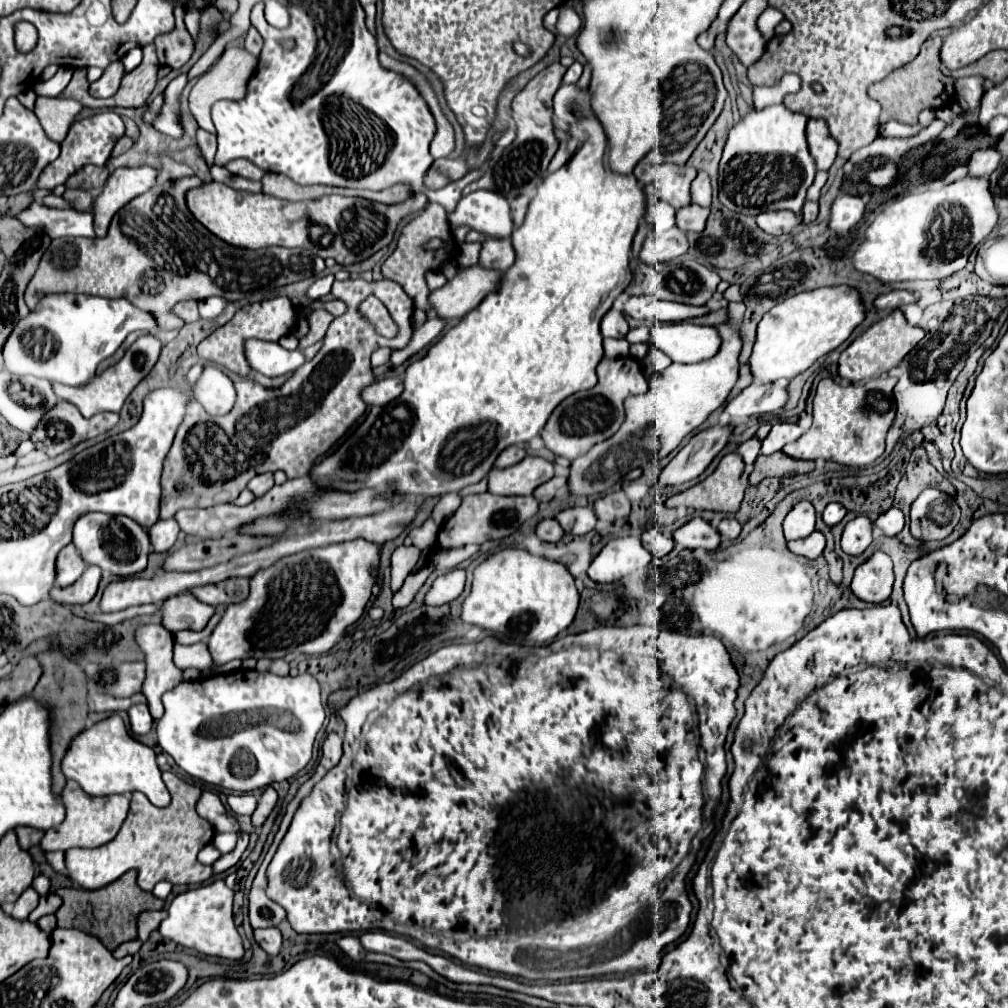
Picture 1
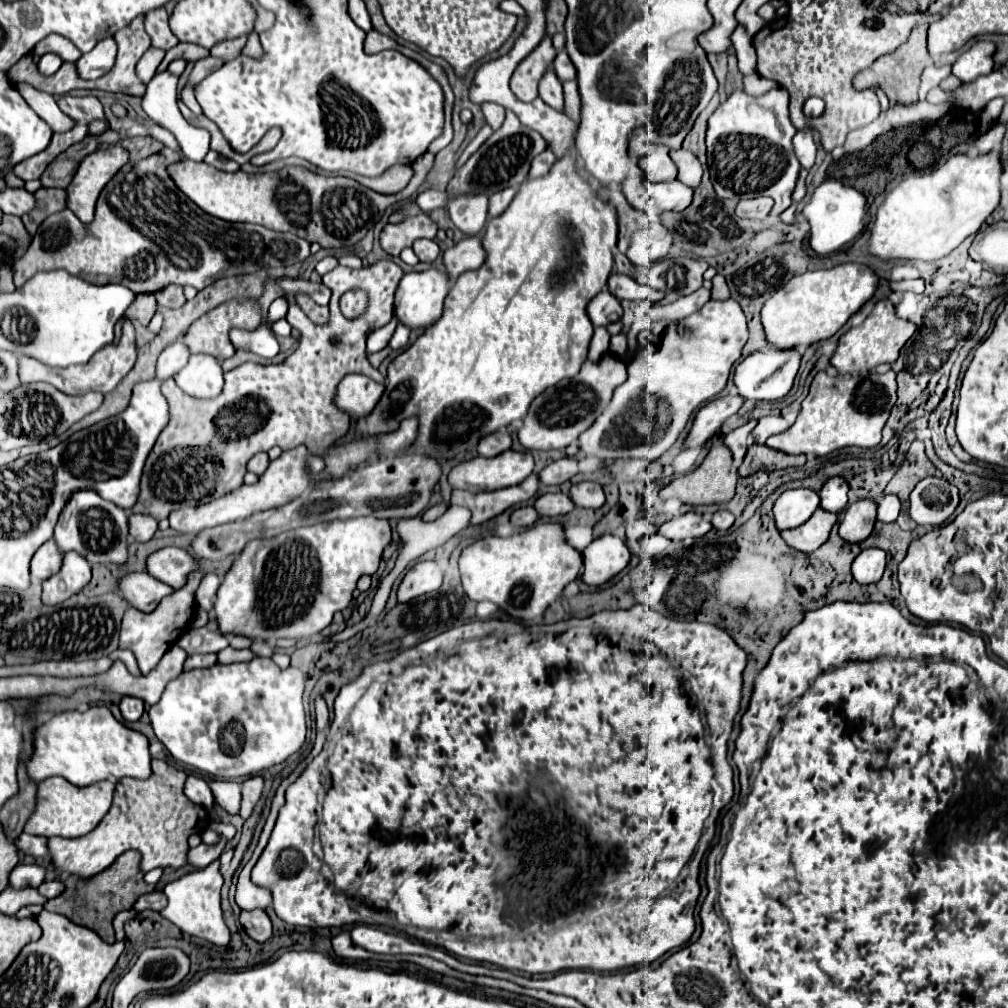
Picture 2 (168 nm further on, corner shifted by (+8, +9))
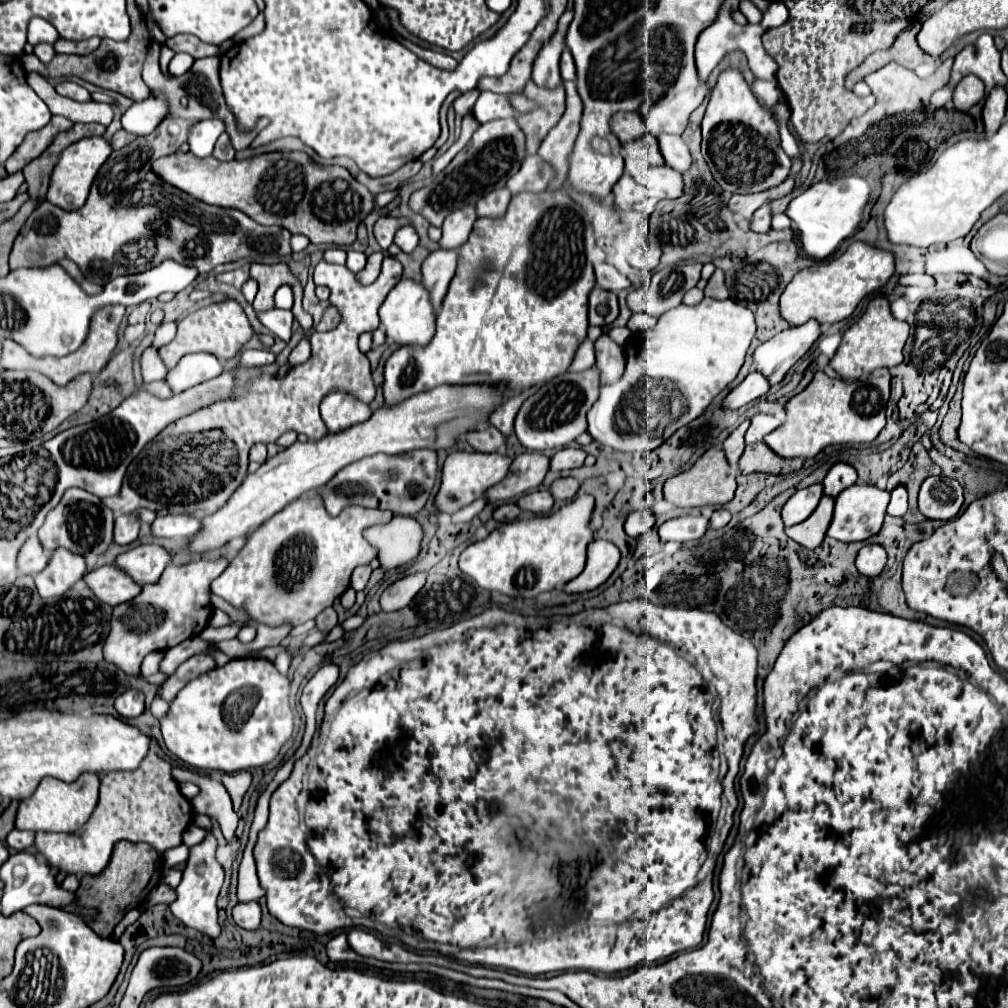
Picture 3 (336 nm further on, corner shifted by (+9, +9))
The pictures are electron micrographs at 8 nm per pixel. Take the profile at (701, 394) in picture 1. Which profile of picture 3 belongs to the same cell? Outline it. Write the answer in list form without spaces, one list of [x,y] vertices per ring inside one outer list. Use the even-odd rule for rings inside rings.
[[[703,298],[697,306],[681,304],[665,312],[649,334],[642,333],[641,350],[635,356],[629,356],[631,342],[627,342],[625,374],[601,386],[599,400],[587,414],[587,432],[619,452],[647,454],[659,448],[675,430],[703,414],[709,402],[735,380],[753,336],[753,312],[733,300]]]

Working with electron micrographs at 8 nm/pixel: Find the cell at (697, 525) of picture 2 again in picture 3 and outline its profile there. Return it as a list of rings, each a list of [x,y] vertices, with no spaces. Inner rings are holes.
[[[681,516],[675,520],[667,520],[659,528],[661,540],[675,540],[675,542],[689,542],[699,540],[707,530],[707,518],[703,516]]]

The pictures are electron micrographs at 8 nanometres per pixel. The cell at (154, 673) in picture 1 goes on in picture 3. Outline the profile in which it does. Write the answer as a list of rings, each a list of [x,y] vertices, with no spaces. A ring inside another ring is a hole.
[[[195,560],[183,566],[169,566],[159,584],[147,584],[135,602],[113,608],[111,634],[103,648],[105,660],[119,666],[125,674],[137,676],[141,660],[159,650],[167,650],[191,636],[199,636],[209,624],[213,606],[209,602],[209,584],[227,568],[227,560]]]

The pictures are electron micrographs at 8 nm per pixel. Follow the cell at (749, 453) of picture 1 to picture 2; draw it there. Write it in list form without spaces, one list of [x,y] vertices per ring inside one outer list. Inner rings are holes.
[[[756,420],[732,430],[726,438],[724,438],[724,444],[730,448],[732,456],[734,456],[734,466],[738,468],[742,464],[742,458],[746,454],[746,448],[748,448],[748,442],[750,442],[750,432],[752,428],[756,426]]]

